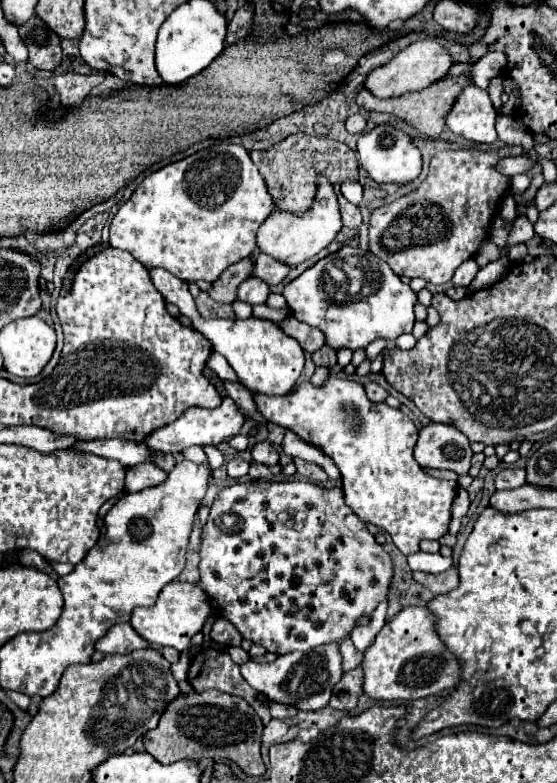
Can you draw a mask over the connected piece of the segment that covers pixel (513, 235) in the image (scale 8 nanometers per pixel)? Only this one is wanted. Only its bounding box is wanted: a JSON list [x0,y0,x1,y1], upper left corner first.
[498,217,534,261]

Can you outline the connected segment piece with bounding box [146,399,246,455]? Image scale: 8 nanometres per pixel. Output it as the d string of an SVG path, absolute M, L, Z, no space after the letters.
M224 399L222 405L216 407L216 409L192 407L192 409L186 409L176 423L152 431L152 435L146 437L146 445L152 447L154 451L174 453L174 455L180 453L182 449L190 447L190 445L218 445L218 443L228 441L234 435L238 435L244 419L246 419L244 413L238 409L238 405L232 399Z

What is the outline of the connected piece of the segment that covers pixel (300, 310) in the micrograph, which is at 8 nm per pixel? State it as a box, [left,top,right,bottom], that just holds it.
[284,253,416,351]

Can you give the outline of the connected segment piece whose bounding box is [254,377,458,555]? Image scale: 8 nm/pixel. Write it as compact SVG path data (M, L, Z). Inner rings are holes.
M328 377L324 387L314 387L310 383L304 383L294 393L280 395L280 397L256 395L254 403L266 421L298 433L298 437L302 437L306 443L322 449L328 457L332 457L332 461L336 463L342 475L342 493L346 505L364 523L372 523L384 529L386 533L390 533L394 545L404 555L420 551L418 543L422 539L440 539L442 535L448 533L450 505L456 497L458 485L456 481L436 479L422 471L422 467L416 463L412 455L414 441L418 441L418 429L402 411L396 411L386 403L374 405L372 401L368 401L364 387L360 383L350 379L336 379L336 377Z

